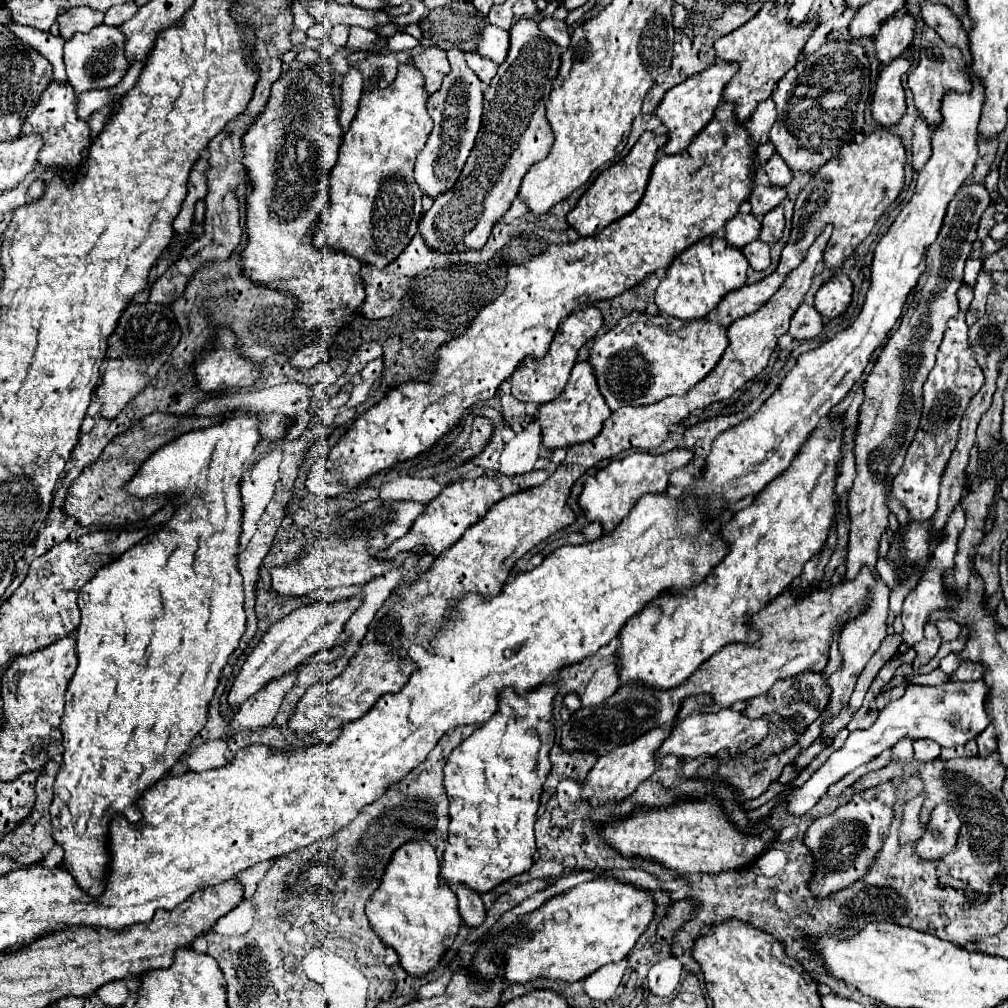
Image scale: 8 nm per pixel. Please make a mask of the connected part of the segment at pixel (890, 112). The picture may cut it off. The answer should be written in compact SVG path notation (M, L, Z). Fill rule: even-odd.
M899 57L879 73L871 103L871 113L881 127L891 127L899 123L899 119L905 115L907 105L905 105L905 89L901 85L901 77L909 67L911 61Z

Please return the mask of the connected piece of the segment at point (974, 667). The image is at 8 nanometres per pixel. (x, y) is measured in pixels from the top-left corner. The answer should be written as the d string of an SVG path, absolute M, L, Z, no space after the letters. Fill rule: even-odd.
M961 661L959 669L955 673L951 673L951 681L973 681L973 679L981 679L981 671L983 667L975 661Z

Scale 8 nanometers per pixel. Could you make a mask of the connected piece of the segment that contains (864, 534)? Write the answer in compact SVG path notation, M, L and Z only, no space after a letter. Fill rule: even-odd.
M983 183L963 185L953 197L943 227L935 243L927 249L927 269L921 275L913 301L901 319L897 333L891 335L885 349L881 351L873 371L863 385L863 403L859 407L859 425L855 437L855 457L857 457L857 477L849 489L849 555L847 555L847 579L857 577L863 565L875 569L877 547L881 533L887 529L887 495L891 491L891 481L899 473L907 445L911 445L923 405L923 383L929 371L935 367L935 355L943 341L947 321L959 313L957 289L963 285L965 259L971 253L971 245L977 239L977 225L983 211L991 205L989 191Z

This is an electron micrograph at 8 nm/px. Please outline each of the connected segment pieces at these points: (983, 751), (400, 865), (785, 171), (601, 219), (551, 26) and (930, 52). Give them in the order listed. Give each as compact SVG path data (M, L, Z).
M987 727L981 735L977 735L975 741L979 745L979 755L987 755L987 753L997 749L997 737L995 737L995 731L991 727Z
M411 839L393 851L379 887L373 891L371 899L367 901L367 917L373 931L379 935L379 939L397 951L401 967L411 975L417 975L417 977L425 975L441 961L443 953L455 941L455 935L461 925L461 915L457 911L457 895L441 877L441 867L435 855L435 847L427 839Z
M779 153L771 155L771 159L765 163L765 171L769 175L771 185L777 185L777 187L785 187L791 181L791 177L793 177L791 169L783 161L783 157L779 157Z
M643 133L623 161L607 167L605 171L601 171L597 175L595 183L583 193L583 197L577 201L575 209L567 215L569 227L573 227L581 237L587 237L587 235L595 235L595 233L603 231L609 223L631 213L645 193L651 167L655 165L657 157L659 157L659 149L661 149L661 145L665 145L665 141L667 141L667 135Z
M543 19L539 21L539 29L553 41L557 41L563 49L567 49L570 45L569 27L563 19Z
M929 25L923 27L921 33L921 57L919 57L919 65L917 69L909 75L907 83L915 95L915 107L919 109L919 113L925 117L925 121L935 127L937 121L941 121L941 113L939 113L939 105L941 99L947 91L967 91L969 89L969 79L965 77L965 73L961 71L961 51L957 47L947 45Z

